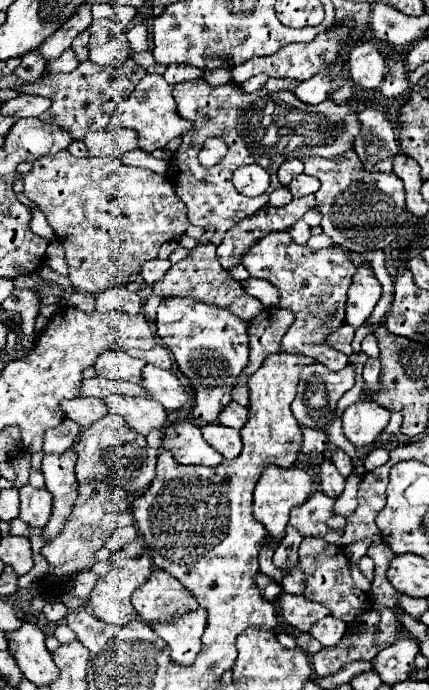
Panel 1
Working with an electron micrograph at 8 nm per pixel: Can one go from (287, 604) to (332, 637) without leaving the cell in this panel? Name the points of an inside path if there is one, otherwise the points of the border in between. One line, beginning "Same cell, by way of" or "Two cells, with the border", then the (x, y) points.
Two cells, with the border (309, 632), (309, 629), (317, 621), (320, 621), (321, 619), (323, 619), (323, 617), (326, 617), (330, 614)

